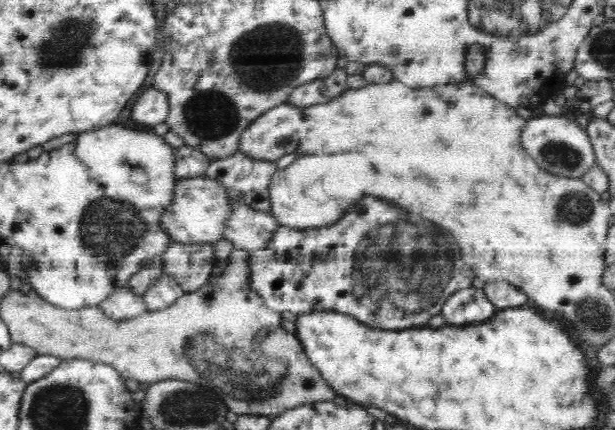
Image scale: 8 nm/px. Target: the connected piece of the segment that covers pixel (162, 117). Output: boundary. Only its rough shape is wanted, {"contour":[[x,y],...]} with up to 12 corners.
{"contour":[[150,86],[135,98],[131,120],[153,128],[166,122],[166,94]]}

